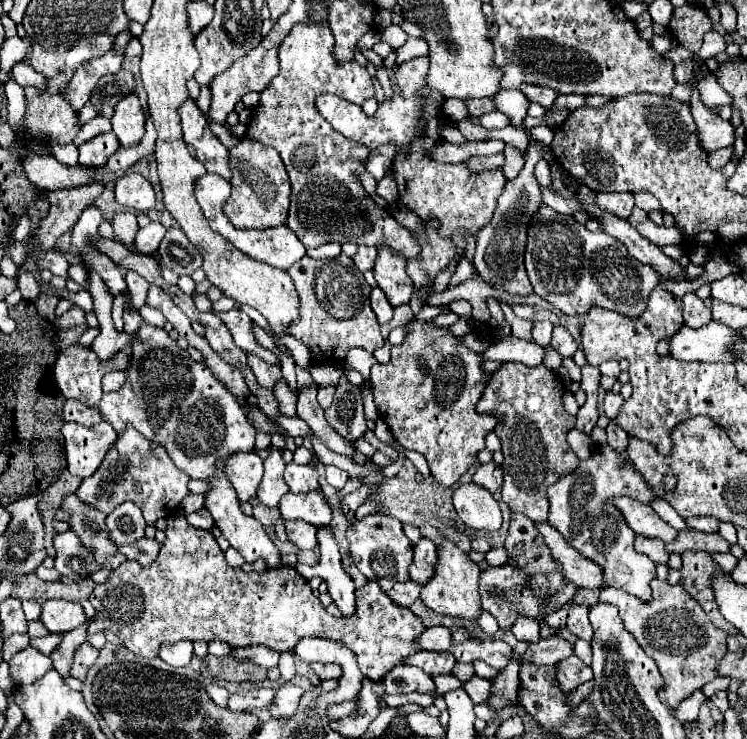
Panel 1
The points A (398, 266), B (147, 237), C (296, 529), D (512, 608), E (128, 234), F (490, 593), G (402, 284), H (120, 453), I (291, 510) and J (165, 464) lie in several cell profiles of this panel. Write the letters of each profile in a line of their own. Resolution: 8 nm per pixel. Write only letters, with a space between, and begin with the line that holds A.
A G
B
C
D F
E
H J
I

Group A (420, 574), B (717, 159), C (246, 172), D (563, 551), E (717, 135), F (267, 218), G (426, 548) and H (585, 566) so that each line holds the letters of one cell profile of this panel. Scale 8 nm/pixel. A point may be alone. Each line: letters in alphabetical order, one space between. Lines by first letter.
A G
B
C F
D H
E

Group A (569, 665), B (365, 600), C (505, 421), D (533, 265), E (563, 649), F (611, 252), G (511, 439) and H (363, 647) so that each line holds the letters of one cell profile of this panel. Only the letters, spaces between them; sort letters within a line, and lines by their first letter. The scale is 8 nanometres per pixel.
A
B H
C G
D F
E

